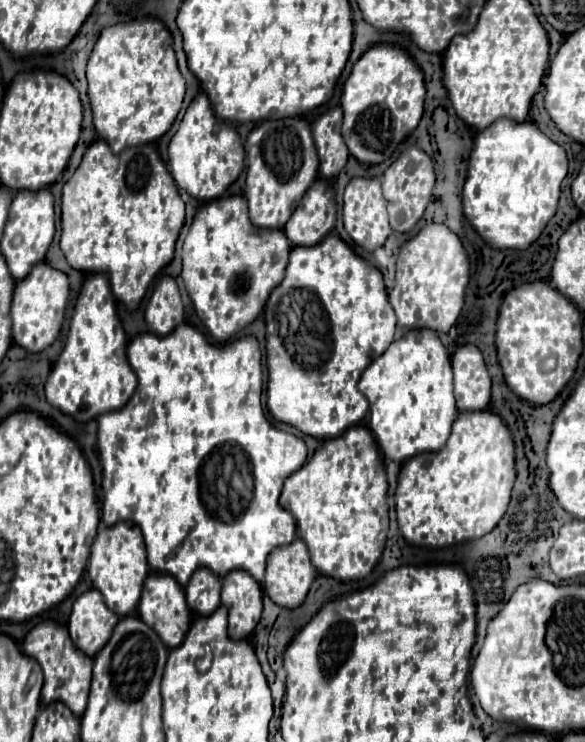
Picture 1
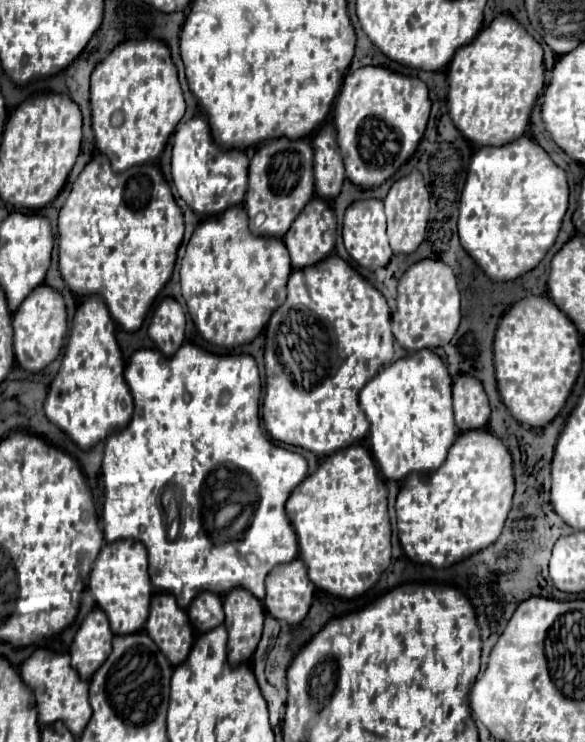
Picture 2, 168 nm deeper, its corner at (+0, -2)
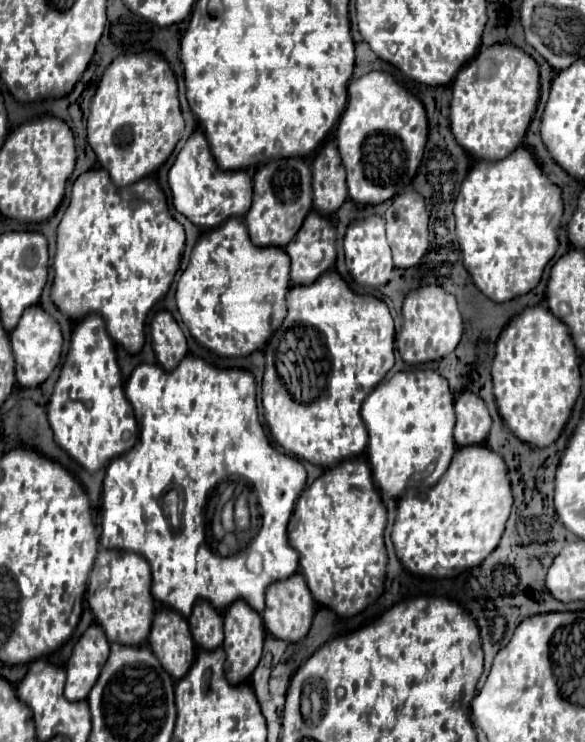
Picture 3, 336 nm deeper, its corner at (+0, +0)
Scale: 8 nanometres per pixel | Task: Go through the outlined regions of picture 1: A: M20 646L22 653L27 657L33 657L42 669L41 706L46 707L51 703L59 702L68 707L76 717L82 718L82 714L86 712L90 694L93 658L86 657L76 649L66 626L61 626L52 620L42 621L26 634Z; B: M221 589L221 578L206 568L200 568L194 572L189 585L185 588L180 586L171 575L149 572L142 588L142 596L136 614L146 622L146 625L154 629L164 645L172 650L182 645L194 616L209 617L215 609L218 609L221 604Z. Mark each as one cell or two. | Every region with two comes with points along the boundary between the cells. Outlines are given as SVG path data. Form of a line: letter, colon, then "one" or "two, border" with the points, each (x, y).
A: one
B: two, border (184, 588), (186, 604), (194, 615)

